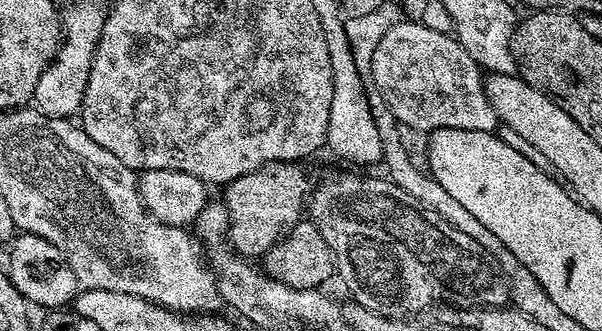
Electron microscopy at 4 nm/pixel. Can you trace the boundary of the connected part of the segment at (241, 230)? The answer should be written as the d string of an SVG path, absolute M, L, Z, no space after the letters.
M270 162L226 183L230 243L238 255L248 260L262 259L285 231L304 217L313 181L301 167L299 162Z

